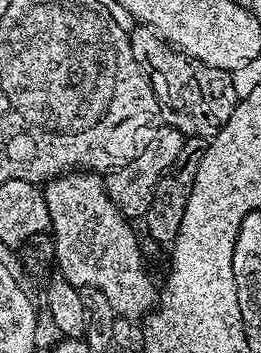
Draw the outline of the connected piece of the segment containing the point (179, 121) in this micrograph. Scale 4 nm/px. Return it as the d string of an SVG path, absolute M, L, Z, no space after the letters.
M148 26L132 29L129 32L129 45L157 95L160 119L168 127L179 130L186 138L216 136L217 131L227 122L227 118L231 118L239 99L235 94L232 75L224 72L222 68L212 68L183 52L178 52Z

